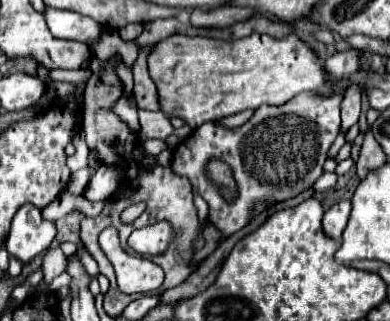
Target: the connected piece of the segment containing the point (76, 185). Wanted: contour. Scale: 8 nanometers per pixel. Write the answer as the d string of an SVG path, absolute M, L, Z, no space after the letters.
M82 168L82 170L74 172L72 178L70 178L70 182L68 182L68 190L70 190L72 194L76 194L76 196L82 196L84 190L86 190L86 186L88 186L90 176L92 176L92 172L90 172L88 168Z

